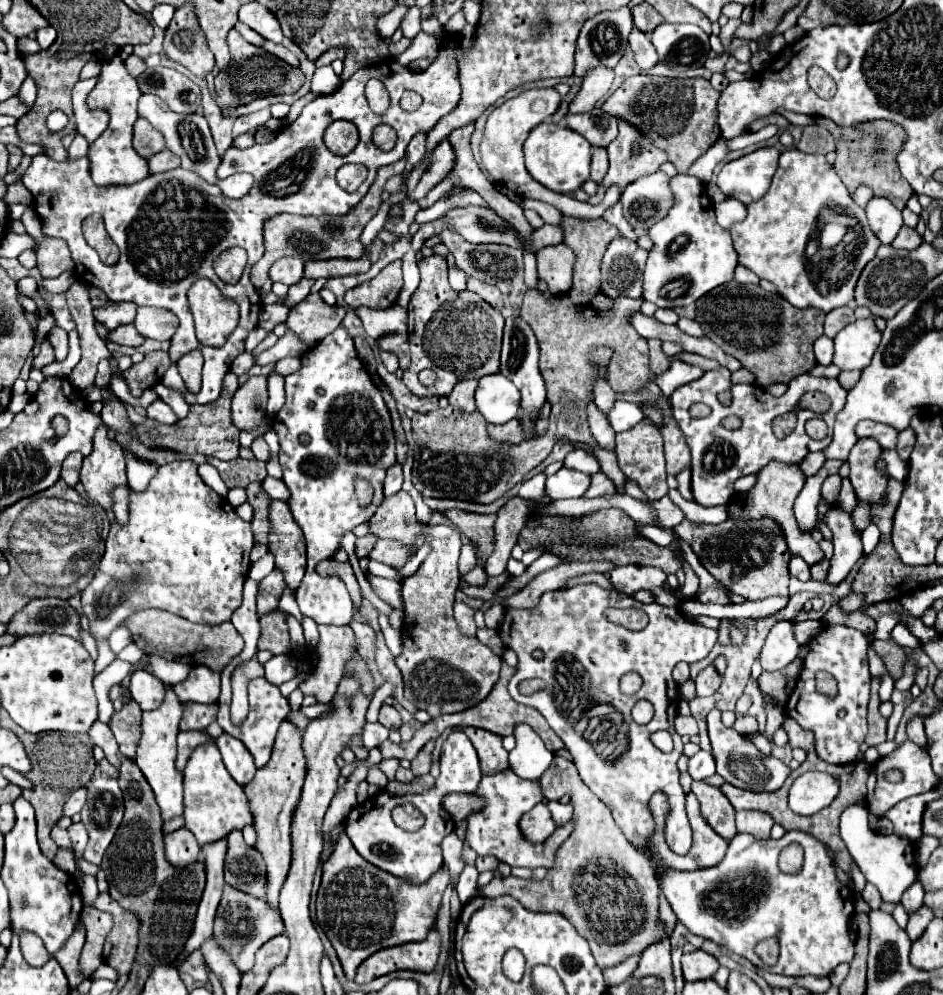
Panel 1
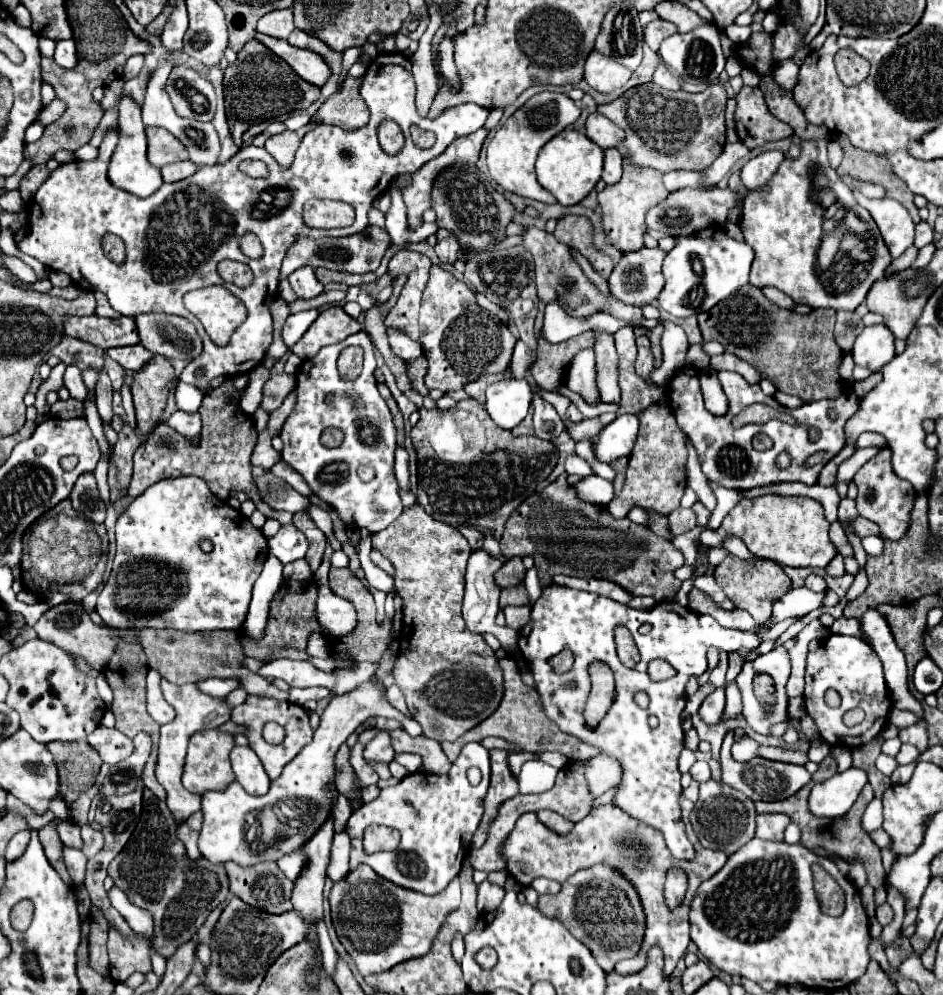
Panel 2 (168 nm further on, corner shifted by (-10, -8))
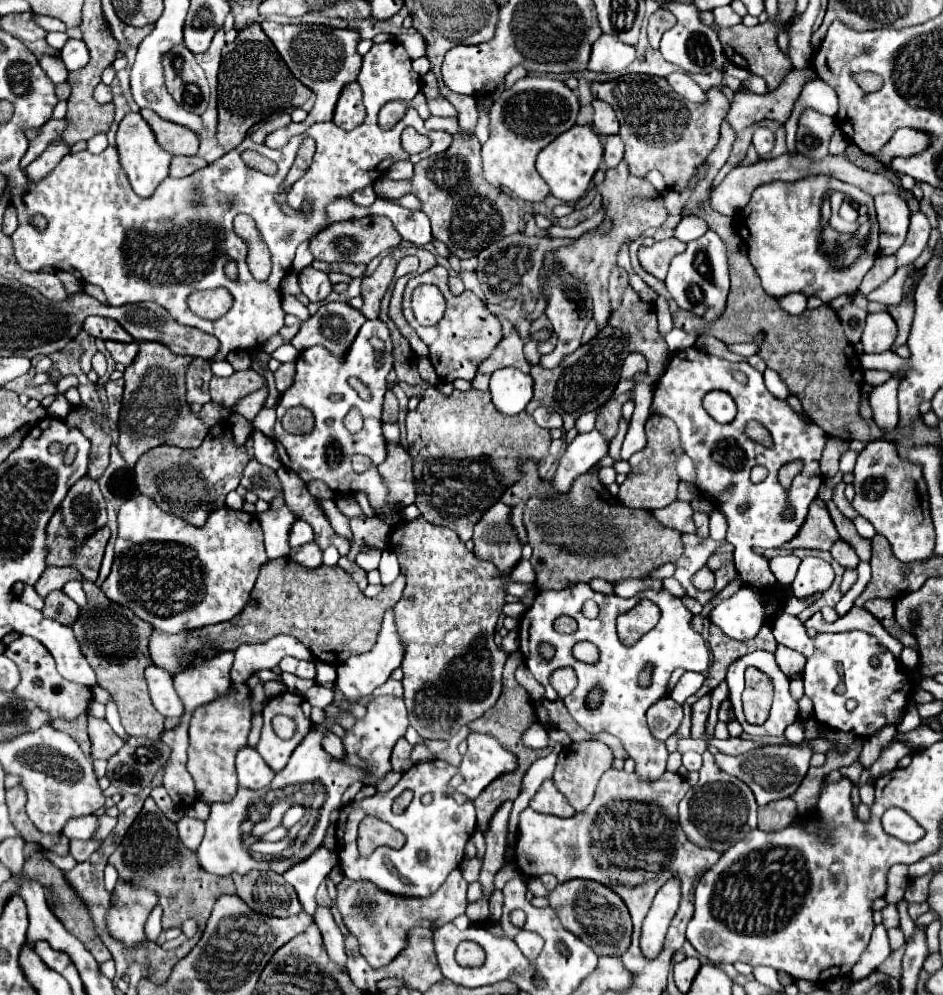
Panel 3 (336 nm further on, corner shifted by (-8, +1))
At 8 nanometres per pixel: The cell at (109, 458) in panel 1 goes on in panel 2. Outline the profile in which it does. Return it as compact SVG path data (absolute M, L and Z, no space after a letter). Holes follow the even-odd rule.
M100 370L96 384L96 406L102 420L112 420L112 386L106 370Z

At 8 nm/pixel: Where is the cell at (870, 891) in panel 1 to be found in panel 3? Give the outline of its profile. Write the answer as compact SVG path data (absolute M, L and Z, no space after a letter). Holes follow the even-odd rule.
M886 905L882 909L882 923L892 929L892 927L898 927L898 911L896 911L896 905Z

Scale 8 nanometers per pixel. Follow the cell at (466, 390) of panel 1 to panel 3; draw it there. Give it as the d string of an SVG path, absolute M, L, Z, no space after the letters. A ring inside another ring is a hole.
M514 331L512 335L504 337L500 341L500 345L494 349L494 353L480 363L478 367L478 373L482 375L490 375L492 371L496 369L502 369L502 367L516 367L524 373L530 371L530 365L526 363L524 359L524 353L522 353L522 339L520 335Z

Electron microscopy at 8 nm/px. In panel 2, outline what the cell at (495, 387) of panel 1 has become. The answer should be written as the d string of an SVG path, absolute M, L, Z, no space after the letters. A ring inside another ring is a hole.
M524 378L500 380L486 388L486 410L490 418L506 430L512 430L526 418L530 402L532 390Z

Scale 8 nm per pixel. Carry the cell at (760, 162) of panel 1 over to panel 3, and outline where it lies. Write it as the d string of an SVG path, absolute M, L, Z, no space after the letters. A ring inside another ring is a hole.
M760 127L756 133L754 133L754 149L756 153L762 157L762 155L768 155L774 147L774 133L768 131L766 127Z

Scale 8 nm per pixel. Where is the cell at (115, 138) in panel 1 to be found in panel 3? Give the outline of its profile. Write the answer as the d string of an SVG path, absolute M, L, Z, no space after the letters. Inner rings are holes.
M128 113L120 125L118 125L118 133L116 133L116 147L118 147L118 155L120 155L120 165L134 189L136 195L140 197L150 197L154 193L154 189L158 187L158 183L168 177L168 165L172 155L164 153L164 149L160 149L160 145L154 139L152 129L148 127L148 123L142 119L140 113Z

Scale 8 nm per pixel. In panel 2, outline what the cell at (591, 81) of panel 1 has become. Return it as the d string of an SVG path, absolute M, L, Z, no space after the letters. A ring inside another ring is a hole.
M596 50L586 60L584 80L598 92L612 92L624 86L630 76L632 70L626 70L626 66L614 62L612 58L604 58L604 54L598 54Z

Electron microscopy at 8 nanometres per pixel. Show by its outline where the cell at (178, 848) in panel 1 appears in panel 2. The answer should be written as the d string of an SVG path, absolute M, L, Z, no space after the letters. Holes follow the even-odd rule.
M186 822L178 824L178 838L184 842L186 846L186 852L188 852L188 858L190 860L198 860L200 858L200 850L198 850L198 832L192 830Z

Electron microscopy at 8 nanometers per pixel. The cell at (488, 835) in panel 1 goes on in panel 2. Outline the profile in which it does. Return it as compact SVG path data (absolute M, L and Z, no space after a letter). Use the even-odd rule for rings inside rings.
M684 796L680 798L680 810L682 810L682 822L686 824L686 836L688 840L694 844L696 856L694 860L676 860L672 858L672 854L666 848L666 842L662 838L662 832L654 830L652 826L646 826L644 822L636 822L632 820L628 814L624 814L618 806L614 804L602 804L596 810L592 810L588 816L580 822L574 824L573 831L569 836L556 834L554 830L548 830L534 812L526 812L522 814L522 818L516 822L516 828L512 830L512 834L508 836L506 844L504 844L504 856L508 860L508 870L512 874L512 878L520 884L520 886L530 886L534 878L552 878L556 882L566 882L572 874L576 874L578 870L596 866L596 864L606 864L618 872L622 872L628 882L636 888L638 898L642 898L642 908L646 914L646 932L644 932L644 942L642 948L638 952L636 958L632 960L622 960L616 964L616 970L620 974L634 974L640 972L644 962L646 962L646 952L650 946L658 944L664 950L666 956L666 966L664 966L664 978L670 978L676 962L686 954L686 948L690 944L690 924L688 924L688 912L690 912L690 902L696 894L696 888L700 886L702 880L708 880L710 876L714 876L714 872L718 872L724 862L726 862L726 854L720 850L706 850L700 846L690 822L688 822L688 814L694 808L694 802L686 800ZM672 866L680 866L686 874L688 874L688 892L684 898L684 904L678 906L676 910L668 910L664 904L664 880L666 880L666 872Z

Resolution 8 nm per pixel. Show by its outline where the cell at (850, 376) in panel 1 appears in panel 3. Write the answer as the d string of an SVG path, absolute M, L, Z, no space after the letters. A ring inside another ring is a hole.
M866 369L864 371L864 383L866 385L872 385L872 387L878 387L882 385L884 381L888 381L892 375L888 371L876 371L876 369Z

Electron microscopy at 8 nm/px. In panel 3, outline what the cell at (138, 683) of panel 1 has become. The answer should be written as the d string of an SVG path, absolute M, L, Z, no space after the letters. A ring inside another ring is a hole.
M150 665L146 667L146 683L148 683L148 691L154 707L164 717L180 717L180 713L184 713L184 705L176 695L172 687L172 677L168 677L168 673L164 673L162 669L156 669L156 665Z

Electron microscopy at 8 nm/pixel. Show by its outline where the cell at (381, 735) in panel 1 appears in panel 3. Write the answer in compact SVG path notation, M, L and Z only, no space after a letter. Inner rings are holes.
M376 697L368 703L368 715L362 721L356 721L356 725L346 731L344 737L344 747L346 747L346 759L352 765L360 765L368 771L372 771L370 779L364 779L366 785L372 785L376 779L384 777L392 767L390 767L390 753L394 743L404 737L408 727L408 715L406 715L406 705L402 699L394 697Z

